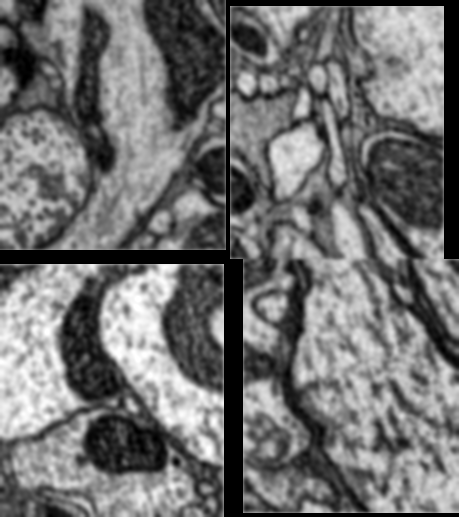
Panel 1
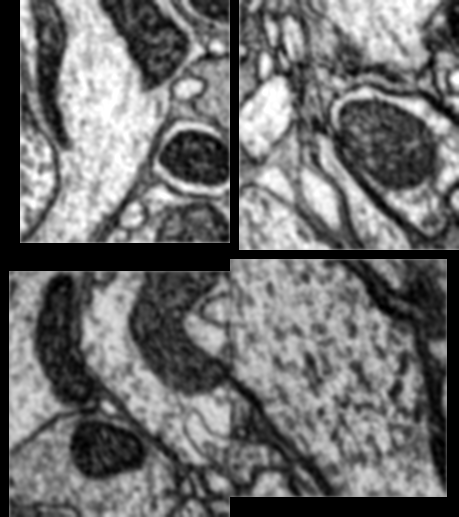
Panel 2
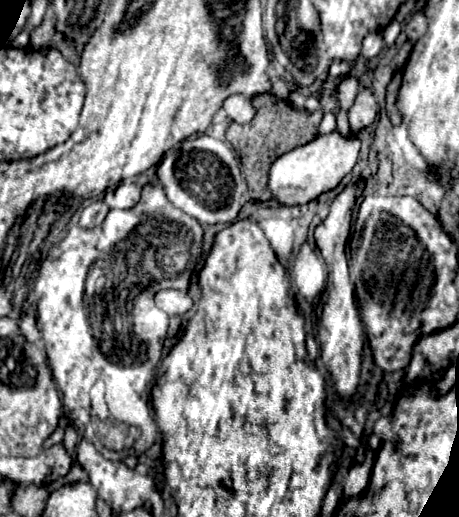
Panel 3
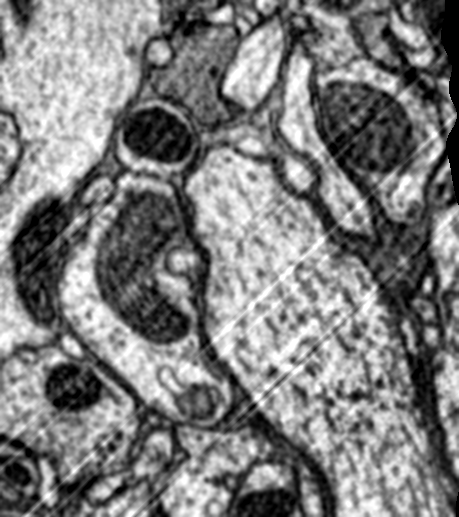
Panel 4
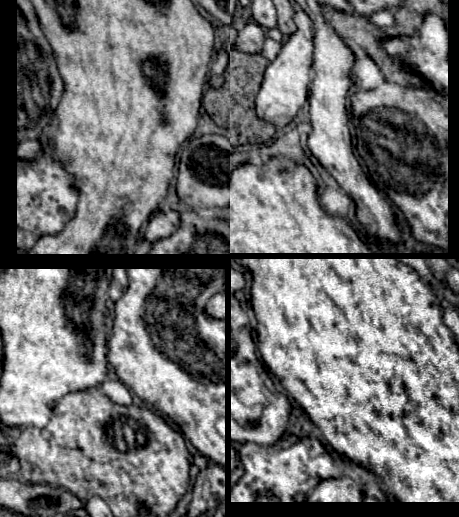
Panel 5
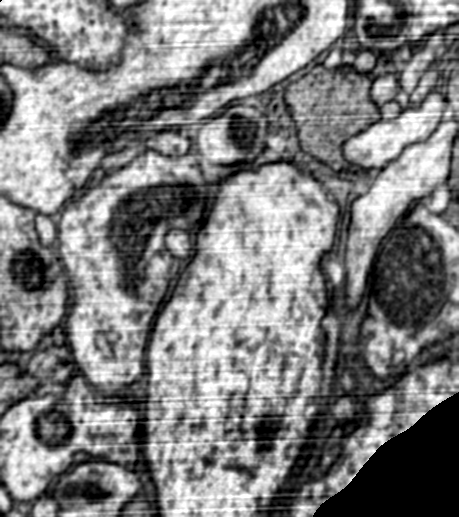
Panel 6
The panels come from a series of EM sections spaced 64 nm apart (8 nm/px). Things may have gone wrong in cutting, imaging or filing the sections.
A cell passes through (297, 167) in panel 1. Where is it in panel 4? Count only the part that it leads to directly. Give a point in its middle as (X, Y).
(250, 78)

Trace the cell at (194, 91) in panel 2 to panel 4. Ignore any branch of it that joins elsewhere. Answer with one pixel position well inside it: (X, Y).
(159, 53)

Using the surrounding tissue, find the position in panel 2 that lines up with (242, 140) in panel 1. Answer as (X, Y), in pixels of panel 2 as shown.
(217, 108)

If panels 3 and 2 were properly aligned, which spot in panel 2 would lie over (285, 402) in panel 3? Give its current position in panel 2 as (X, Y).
(344, 309)

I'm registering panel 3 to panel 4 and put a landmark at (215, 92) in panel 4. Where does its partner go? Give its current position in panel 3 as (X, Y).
(275, 165)

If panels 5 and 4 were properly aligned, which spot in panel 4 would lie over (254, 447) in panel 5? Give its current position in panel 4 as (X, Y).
(196, 428)

